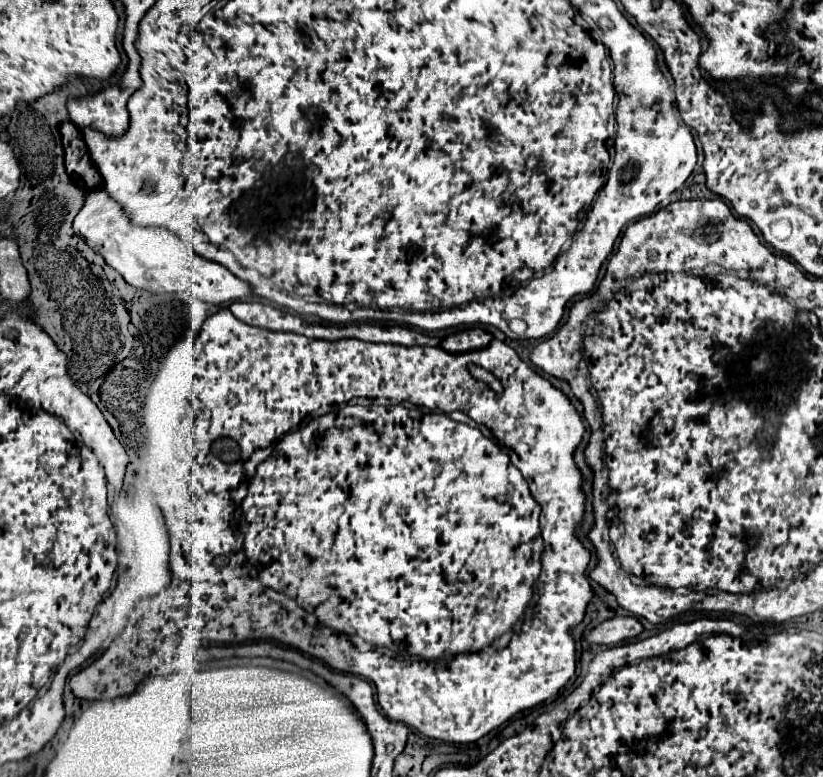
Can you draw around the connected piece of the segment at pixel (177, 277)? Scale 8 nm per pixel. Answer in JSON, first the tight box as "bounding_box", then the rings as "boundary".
{"bounding_box":[73,187,251,303],"boundary":[[[99,187],[99,191],[87,191],[85,205],[73,221],[73,231],[79,237],[83,237],[85,243],[89,243],[89,247],[95,249],[107,261],[107,265],[111,265],[129,285],[133,285],[137,289],[145,289],[145,291],[151,291],[151,293],[185,291],[185,293],[191,293],[191,295],[199,297],[201,301],[207,301],[207,303],[225,303],[225,301],[231,301],[231,299],[243,299],[243,297],[251,295],[251,287],[247,283],[237,279],[223,265],[199,257],[177,235],[171,235],[171,231],[167,231],[163,227],[139,227],[139,225],[131,223],[127,213],[119,207],[119,203],[115,203],[107,195],[107,189],[103,189],[103,187]]]}

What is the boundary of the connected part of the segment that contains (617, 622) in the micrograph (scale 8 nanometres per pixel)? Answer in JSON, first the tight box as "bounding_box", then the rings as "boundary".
{"bounding_box":[585,617,643,645],"boundary":[[[613,617],[591,629],[585,639],[593,645],[617,645],[625,639],[637,637],[641,631],[643,627],[635,617]]]}

